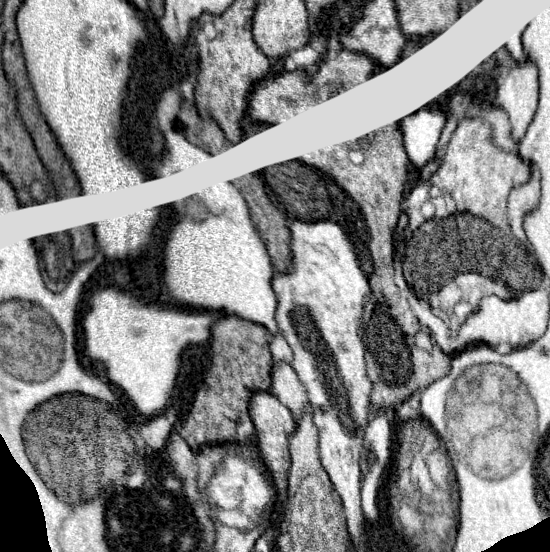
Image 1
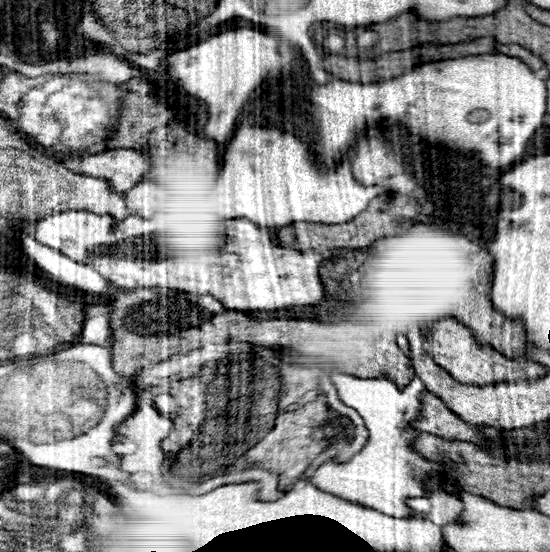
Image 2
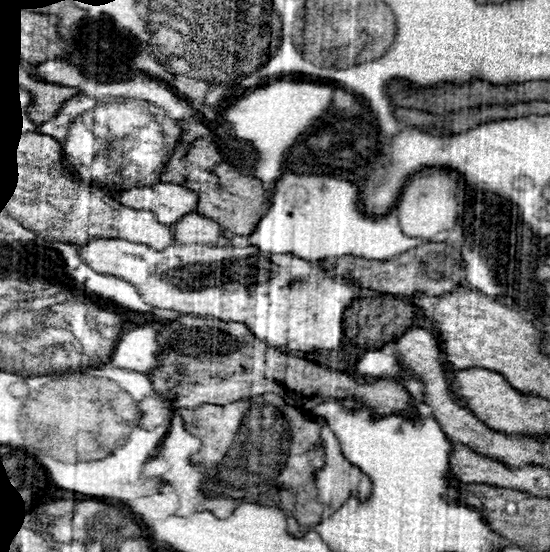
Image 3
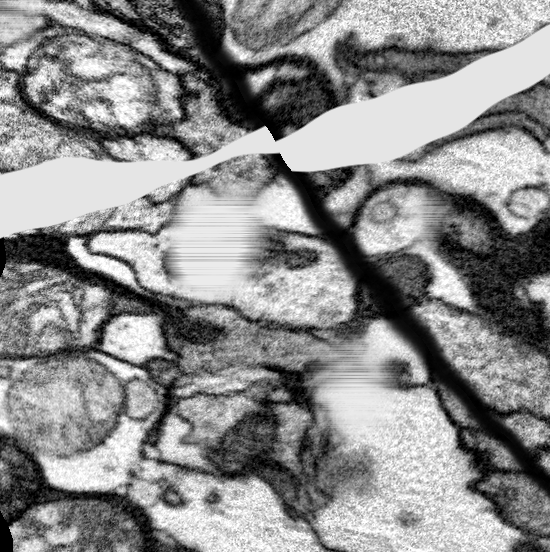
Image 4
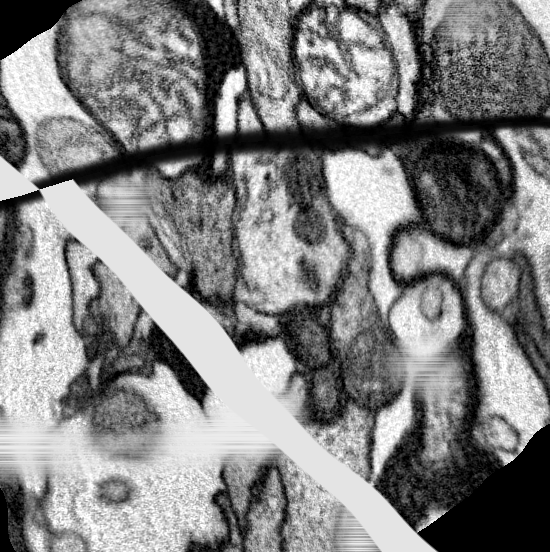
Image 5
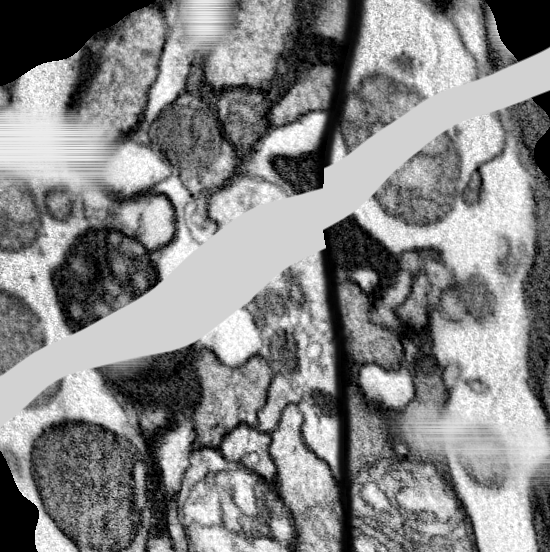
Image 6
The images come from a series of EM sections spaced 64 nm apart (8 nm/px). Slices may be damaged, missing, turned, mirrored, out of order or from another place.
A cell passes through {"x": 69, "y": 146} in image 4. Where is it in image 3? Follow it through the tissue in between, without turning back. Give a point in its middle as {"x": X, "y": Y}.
{"x": 31, "y": 186}

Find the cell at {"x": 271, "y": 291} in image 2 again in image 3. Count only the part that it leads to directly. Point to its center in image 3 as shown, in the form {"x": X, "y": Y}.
{"x": 291, "y": 304}

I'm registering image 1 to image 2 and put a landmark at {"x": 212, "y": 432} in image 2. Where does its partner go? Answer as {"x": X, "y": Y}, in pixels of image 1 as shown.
{"x": 474, "y": 259}

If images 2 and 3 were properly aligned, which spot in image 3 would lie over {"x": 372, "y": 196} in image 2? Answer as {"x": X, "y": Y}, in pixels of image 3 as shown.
{"x": 413, "y": 245}

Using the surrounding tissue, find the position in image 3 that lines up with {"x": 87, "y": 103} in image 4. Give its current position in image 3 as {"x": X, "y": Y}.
{"x": 117, "y": 163}

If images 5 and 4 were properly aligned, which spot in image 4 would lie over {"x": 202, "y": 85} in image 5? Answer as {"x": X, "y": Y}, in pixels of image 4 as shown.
{"x": 69, "y": 271}

